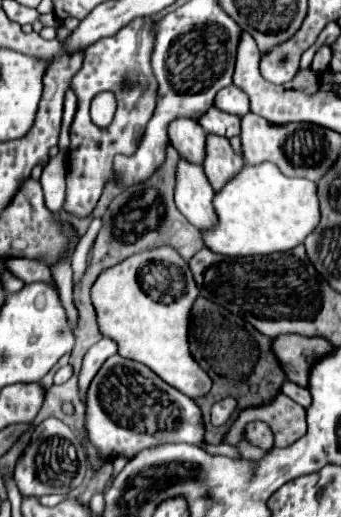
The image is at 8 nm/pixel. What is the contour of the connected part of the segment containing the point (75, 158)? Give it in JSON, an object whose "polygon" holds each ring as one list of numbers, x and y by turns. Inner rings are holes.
{"polygon":[[135,18,115,36,101,38,97,40,97,44,85,50,83,68,75,74,71,86,77,94,79,106,71,126,71,150,67,164,67,198,65,198,65,208,79,216,87,216,93,210,95,202,101,196,103,184,111,180,115,154,125,156,133,154,137,150,139,138,145,132,147,122,153,116,157,82,153,78,149,64,151,48,153,48,151,18],[101,90,109,90,117,98,117,112,107,128,95,126,93,120,89,118,89,104,93,96]]}

